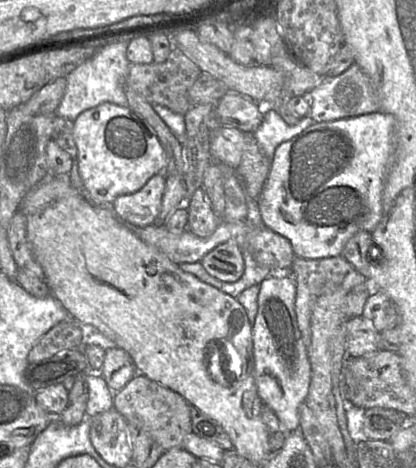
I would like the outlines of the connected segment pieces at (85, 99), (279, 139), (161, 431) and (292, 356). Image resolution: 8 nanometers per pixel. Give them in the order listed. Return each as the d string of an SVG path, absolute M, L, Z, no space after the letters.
M123 35L105 41L107 44L99 48L92 58L68 74L64 96L56 109L57 116L75 121L82 112L106 102L128 107L124 89L130 66L126 51L131 36L135 37L135 35Z
M264 107L262 110L263 120L253 136L260 151L269 160L271 167L275 150L281 143L292 139L318 122L315 122L310 116L305 116L296 125L288 125L276 110L268 107Z
M137 374L121 391L115 393L113 407L124 416L128 424L145 431L164 451L176 447L182 448L184 437L192 432L189 403L180 394L141 374Z
M271 275L259 285L258 310L252 326L254 377L258 395L271 408L286 433L299 430L299 407L306 401L311 382L311 365L298 327L296 283L291 275Z

